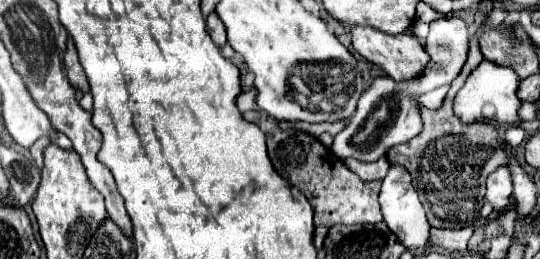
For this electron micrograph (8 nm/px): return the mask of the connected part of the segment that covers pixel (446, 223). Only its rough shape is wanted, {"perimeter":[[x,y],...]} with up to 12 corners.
{"perimeter":[[478,31],[442,109],[388,151],[410,171],[432,227],[480,217],[486,177],[510,161],[492,125],[456,121],[452,99],[483,60]]}

